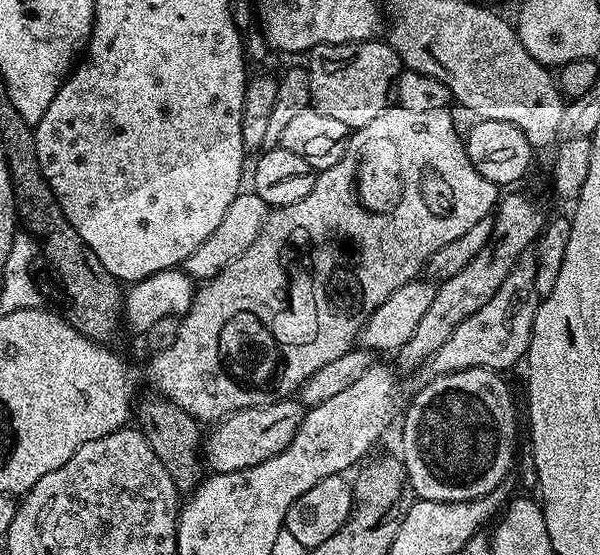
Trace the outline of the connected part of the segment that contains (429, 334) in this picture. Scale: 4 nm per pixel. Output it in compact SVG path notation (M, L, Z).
M510 195L505 199L506 196L493 212L494 224L488 245L484 245L484 249L480 249L480 253L476 253L476 257L472 257L472 261L468 261L468 265L464 265L456 277L448 277L437 284L432 305L428 305L424 317L420 317L420 325L416 325L412 337L408 337L401 351L397 352L396 359L400 366L418 367L429 361L440 349L440 345L444 345L444 341L456 333L456 325L460 325L460 321L472 317L480 305L488 305L488 301L492 301L496 289L504 285L504 277L512 273L518 258L535 246L542 228L548 222L548 215L542 212L536 200L526 195Z

